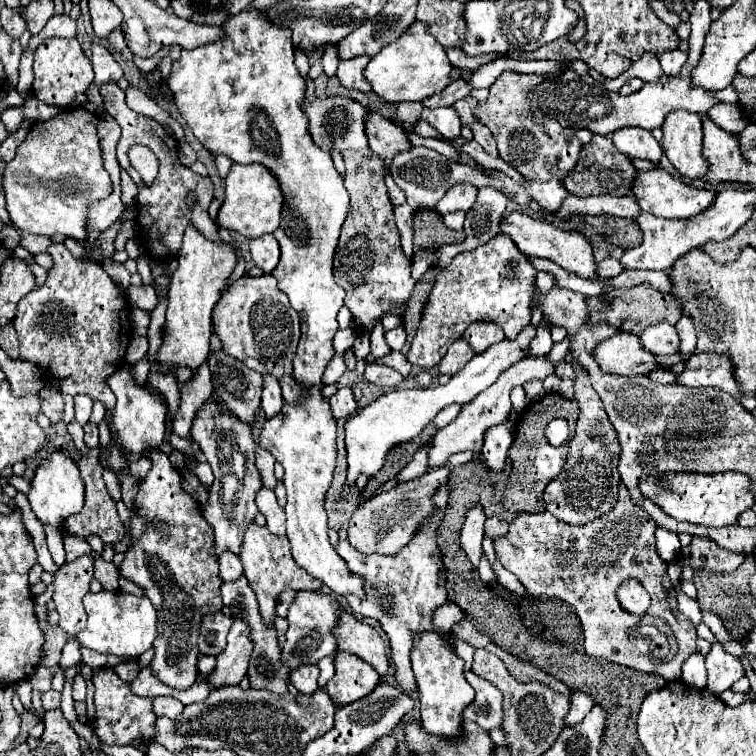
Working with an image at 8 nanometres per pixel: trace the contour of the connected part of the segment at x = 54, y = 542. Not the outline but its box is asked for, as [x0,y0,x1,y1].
[45,525,65,567]

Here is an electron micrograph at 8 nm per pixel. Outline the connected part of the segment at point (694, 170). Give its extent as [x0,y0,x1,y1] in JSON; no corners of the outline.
[661,111,709,179]

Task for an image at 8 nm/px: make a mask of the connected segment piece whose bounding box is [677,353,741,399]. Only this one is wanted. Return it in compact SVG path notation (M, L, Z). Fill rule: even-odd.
M695 353L687 361L687 369L679 375L677 383L691 387L717 387L731 393L735 399L741 397L737 379L733 377L733 363L727 353Z

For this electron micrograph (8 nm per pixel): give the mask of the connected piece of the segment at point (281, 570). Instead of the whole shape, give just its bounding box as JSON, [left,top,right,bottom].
[239,523,321,625]

